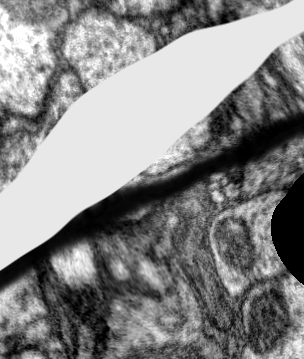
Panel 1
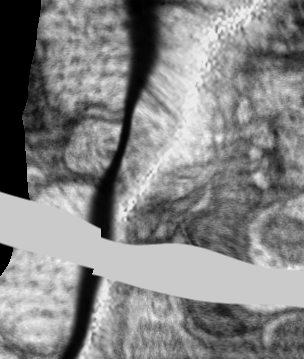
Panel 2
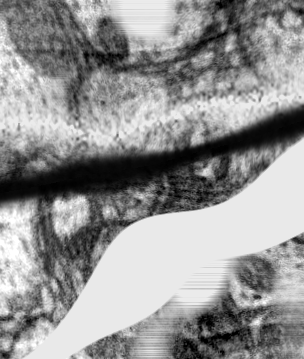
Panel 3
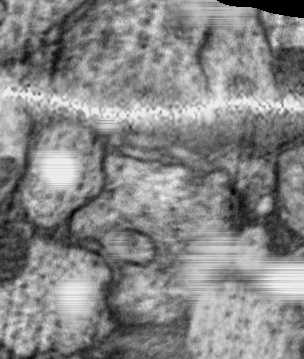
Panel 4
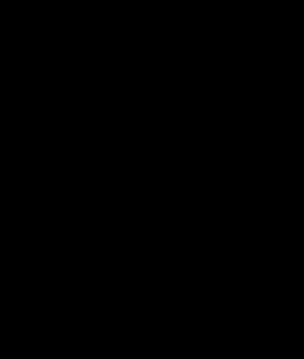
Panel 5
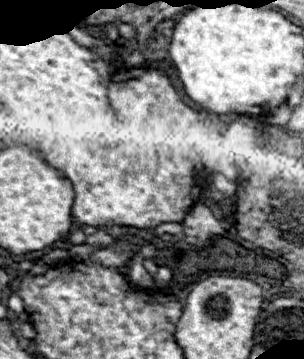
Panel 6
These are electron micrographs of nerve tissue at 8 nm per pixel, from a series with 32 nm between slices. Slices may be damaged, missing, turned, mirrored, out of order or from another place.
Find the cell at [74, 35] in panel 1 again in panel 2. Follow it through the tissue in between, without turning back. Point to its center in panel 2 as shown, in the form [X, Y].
[169, 48]

